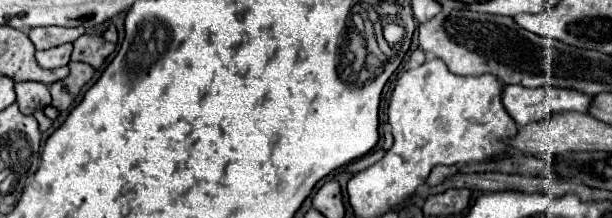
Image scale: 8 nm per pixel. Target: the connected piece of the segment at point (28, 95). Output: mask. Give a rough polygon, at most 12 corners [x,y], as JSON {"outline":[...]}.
{"outline":[[17,82],[17,104],[33,114],[51,104],[41,82]]}

